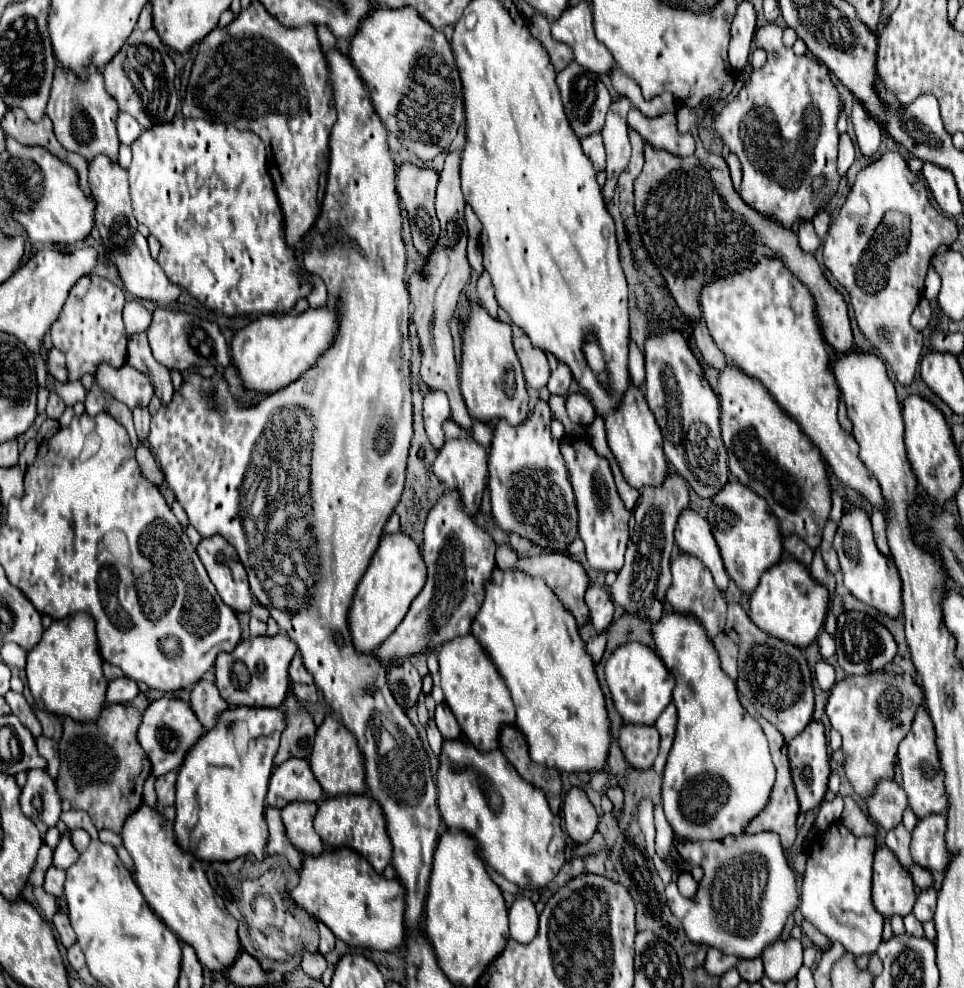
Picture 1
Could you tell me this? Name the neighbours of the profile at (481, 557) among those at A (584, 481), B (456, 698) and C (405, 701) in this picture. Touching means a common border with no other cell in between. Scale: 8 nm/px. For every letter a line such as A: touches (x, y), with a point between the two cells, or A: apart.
A: apart
B: touches (453, 638)
C: touches (398, 660)

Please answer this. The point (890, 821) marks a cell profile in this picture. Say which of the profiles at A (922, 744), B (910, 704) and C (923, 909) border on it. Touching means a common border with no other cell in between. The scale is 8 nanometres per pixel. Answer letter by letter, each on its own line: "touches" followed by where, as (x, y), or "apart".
A: touches (906, 795)
B: touches (874, 785)
C: apart

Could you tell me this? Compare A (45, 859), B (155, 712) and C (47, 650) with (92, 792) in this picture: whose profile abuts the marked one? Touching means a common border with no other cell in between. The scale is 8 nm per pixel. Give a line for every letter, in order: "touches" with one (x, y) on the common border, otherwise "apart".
A: apart
B: touches (141, 746)
C: touches (87, 720)

